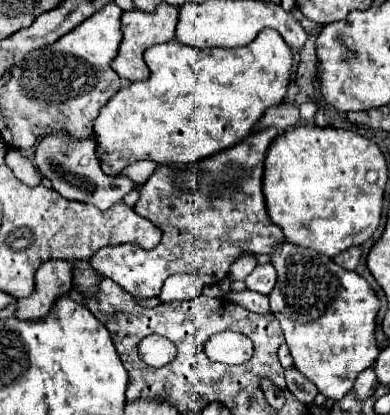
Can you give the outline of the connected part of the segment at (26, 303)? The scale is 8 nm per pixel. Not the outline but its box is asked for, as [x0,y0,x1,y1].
[16,259,72,321]

